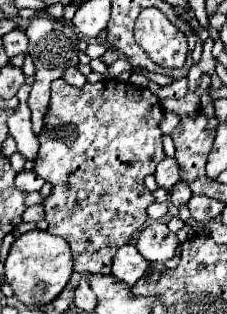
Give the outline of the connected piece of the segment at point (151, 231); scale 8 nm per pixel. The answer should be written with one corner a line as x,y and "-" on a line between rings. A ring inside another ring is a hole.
151,222
145,230
141,230
137,248
151,262
167,262
177,254
179,240
177,234
167,228
167,224

